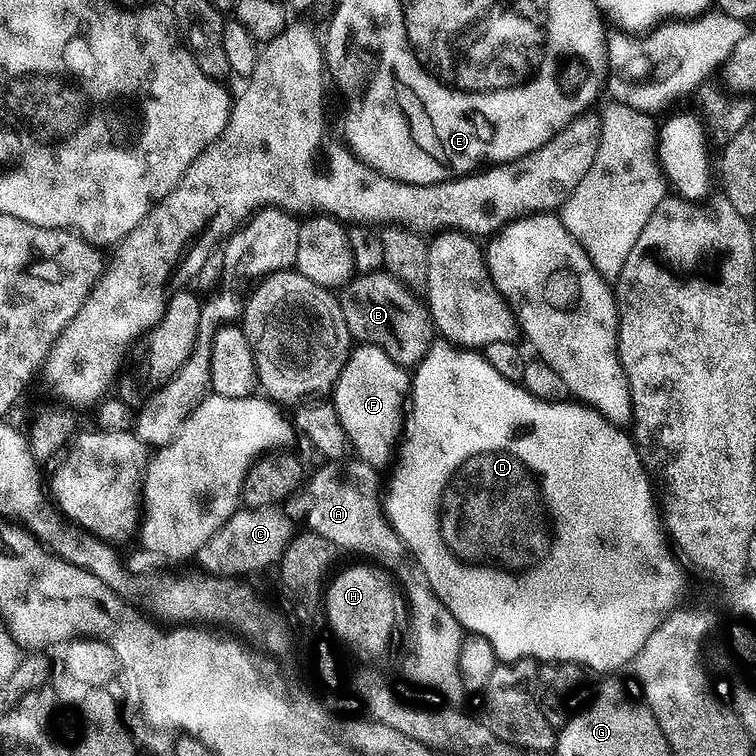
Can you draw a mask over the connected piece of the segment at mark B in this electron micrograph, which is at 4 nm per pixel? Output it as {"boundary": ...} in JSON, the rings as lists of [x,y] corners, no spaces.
{"boundary":[[[383,270],[357,274],[344,285],[339,297],[353,341],[378,346],[394,362],[405,366],[419,364],[427,354],[434,339],[432,315],[428,313],[427,303],[398,278]]]}

